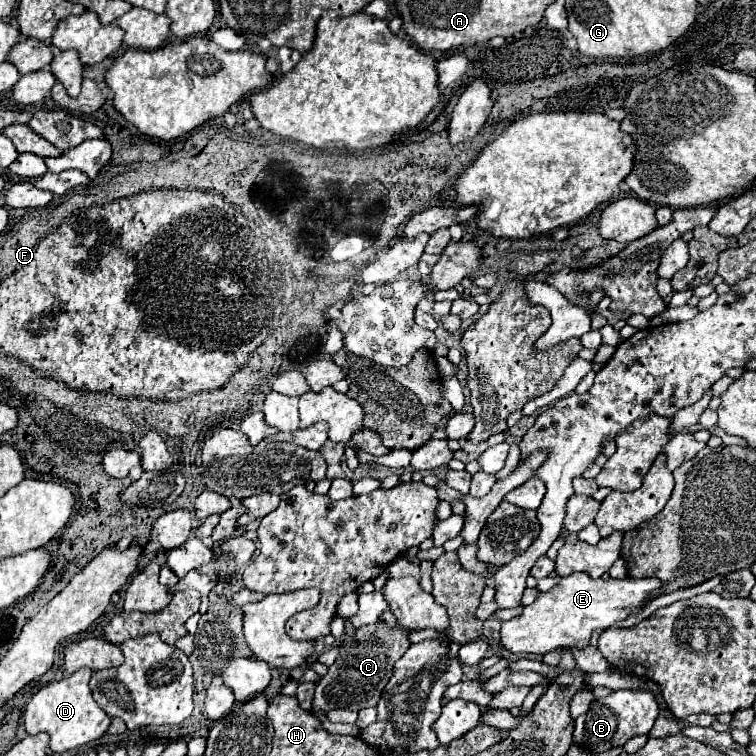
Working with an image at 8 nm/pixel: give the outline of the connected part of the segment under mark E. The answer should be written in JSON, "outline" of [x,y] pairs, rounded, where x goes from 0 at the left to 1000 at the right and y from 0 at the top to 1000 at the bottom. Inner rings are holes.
{"outline":[[[758,758],[737,769],[726,782],[697,800],[689,813],[663,824],[660,853],[676,864],[705,864],[721,866],[742,856],[774,858],[784,835],[803,832],[816,821],[824,821],[835,811],[848,808],[856,798],[853,790],[861,782],[874,779],[872,766],[782,766],[776,758]]]}

